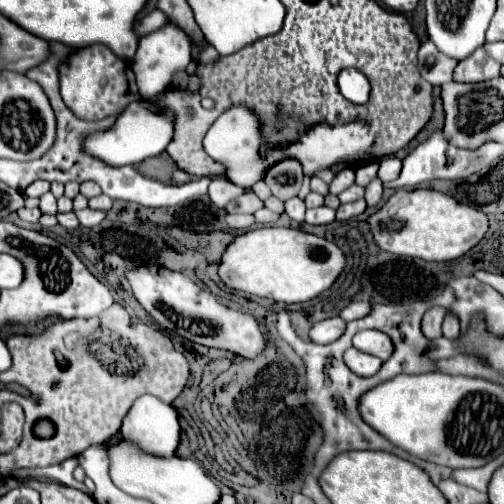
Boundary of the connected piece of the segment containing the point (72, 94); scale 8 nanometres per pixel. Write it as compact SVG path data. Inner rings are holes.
M104 44L80 48L66 58L66 62L60 66L60 92L66 106L84 120L100 120L110 114L120 114L126 104L140 100L130 64L112 54L112 50Z

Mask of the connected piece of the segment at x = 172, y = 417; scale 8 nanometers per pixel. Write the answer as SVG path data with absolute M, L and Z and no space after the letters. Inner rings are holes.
M140 396L130 412L126 414L122 428L120 428L120 436L122 440L130 440L140 444L146 452L152 452L154 456L172 456L178 440L180 440L180 424L178 424L178 414L170 404L164 404L162 400L158 400L156 396Z

